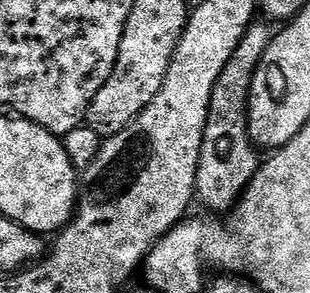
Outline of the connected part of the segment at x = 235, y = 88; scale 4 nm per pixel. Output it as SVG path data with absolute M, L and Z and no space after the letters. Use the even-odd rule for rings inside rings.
M260 24L252 25L238 48L234 48L234 56L230 56L226 68L222 68L222 76L218 76L214 84L196 173L196 198L199 205L201 202L212 209L209 211L231 211L262 165L258 147L248 131L248 99L251 96L255 70L273 37L273 31L268 31Z

